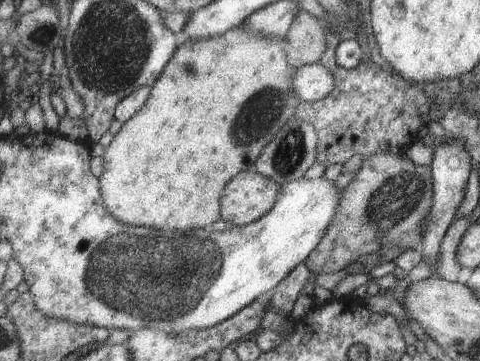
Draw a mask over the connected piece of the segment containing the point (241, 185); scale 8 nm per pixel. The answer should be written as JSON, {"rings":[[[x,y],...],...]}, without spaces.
{"rings":[[[254,169],[237,173],[221,192],[220,218],[233,226],[254,222],[273,207],[281,186]]]}

